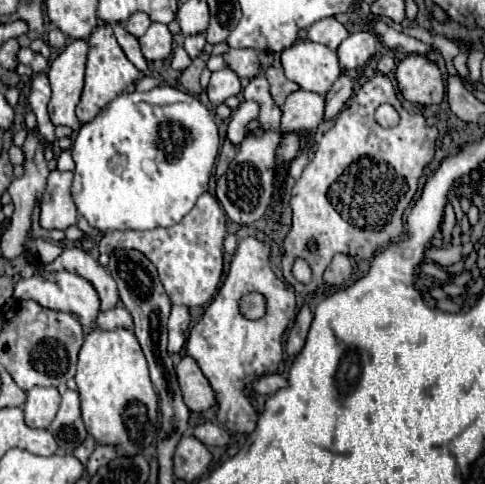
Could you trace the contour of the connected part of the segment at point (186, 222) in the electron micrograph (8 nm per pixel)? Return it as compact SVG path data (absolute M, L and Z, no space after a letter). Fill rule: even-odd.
M202 194L196 206L170 228L156 228L148 232L104 232L98 244L100 252L112 252L118 248L140 250L156 268L160 282L174 304L184 306L204 306L212 300L222 278L222 240L226 236L226 214L212 194Z

